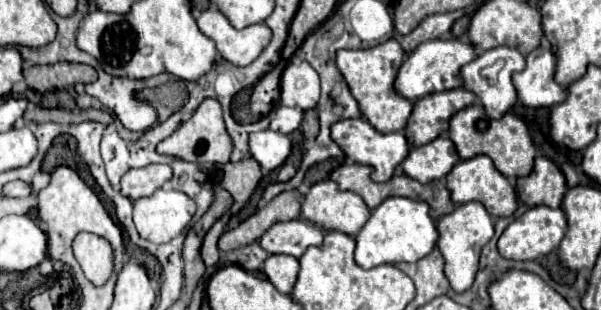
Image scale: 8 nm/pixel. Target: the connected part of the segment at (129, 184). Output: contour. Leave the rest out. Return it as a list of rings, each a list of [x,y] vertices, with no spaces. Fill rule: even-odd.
[[[148,165],[144,169],[130,169],[122,177],[122,195],[126,195],[128,199],[148,197],[170,179],[172,179],[170,165]]]

